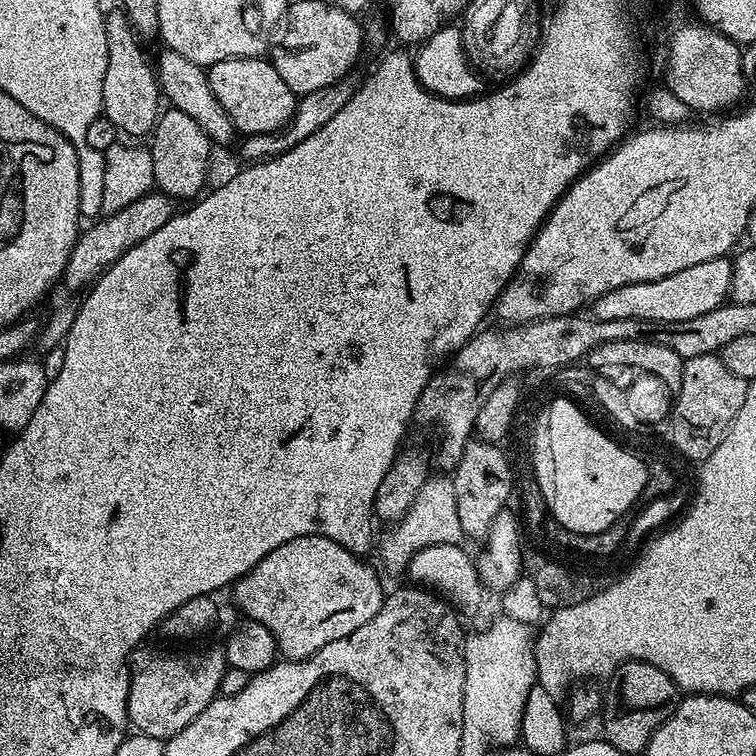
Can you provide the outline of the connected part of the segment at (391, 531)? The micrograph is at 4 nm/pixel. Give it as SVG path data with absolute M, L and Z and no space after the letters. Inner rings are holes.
M446 476L444 478L431 477L418 492L414 505L403 519L397 525L383 530L384 532L381 538L379 535L376 544L376 554L379 554L383 566L381 569L386 574L388 572L403 575L407 571L413 555L423 549L428 549L433 544L459 545L465 535L458 517L452 480Z

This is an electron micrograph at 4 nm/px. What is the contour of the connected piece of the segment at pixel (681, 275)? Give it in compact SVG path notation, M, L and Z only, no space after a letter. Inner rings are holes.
M719 256L710 262L698 262L698 266L686 266L686 270L678 270L678 274L666 274L666 278L658 278L654 282L634 282L630 286L618 286L618 290L610 290L592 301L590 312L602 322L618 322L622 318L649 320L655 324L686 322L689 318L698 318L701 314L710 314L710 310L719 308L729 299L731 290L732 260Z

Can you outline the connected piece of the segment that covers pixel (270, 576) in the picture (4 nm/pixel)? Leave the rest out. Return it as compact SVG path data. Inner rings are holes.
M299 536L290 542L282 542L282 546L278 546L278 550L270 550L270 554L266 554L266 558L262 558L262 562L255 564L245 576L240 577L235 584L231 585L230 593L232 592L237 606L244 611L243 615L247 619L262 622L262 626L266 626L266 630L270 630L270 634L274 634L279 655L284 660L307 660L309 656L313 656L315 652L322 650L322 646L326 646L338 638L346 638L346 634L358 630L358 626L370 622L370 618L374 618L374 614L378 614L378 610L384 604L386 588L380 585L381 573L375 568L376 573L367 564L368 562L367 559L356 556L350 550L346 550L346 546L338 546L338 542L334 542L325 536Z

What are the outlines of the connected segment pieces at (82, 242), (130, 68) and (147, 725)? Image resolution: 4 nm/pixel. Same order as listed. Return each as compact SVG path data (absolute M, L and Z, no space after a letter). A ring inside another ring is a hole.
M151 190L116 213L110 213L89 223L77 236L76 245L72 247L70 258L64 266L62 284L68 288L82 287L81 289L91 285L101 272L106 271L118 258L122 258L126 250L138 246L142 238L150 238L154 230L166 226L166 222L170 222L170 218L176 215L177 211L177 205L171 196L159 190Z
M123 11L108 12L104 18L106 26L106 38L108 39L108 61L106 62L106 78L102 82L102 102L104 103L103 115L112 125L117 133L125 132L128 136L147 137L156 126L156 118L162 111L162 93L159 84L156 82L156 73L150 60L144 57L140 49L141 41L132 24Z
M216 646L209 652L172 652L169 656L144 656L135 661L128 678L128 722L137 733L150 735L167 742L172 736L178 735L185 726L194 722L206 706L216 699L222 674L226 667L223 647Z

